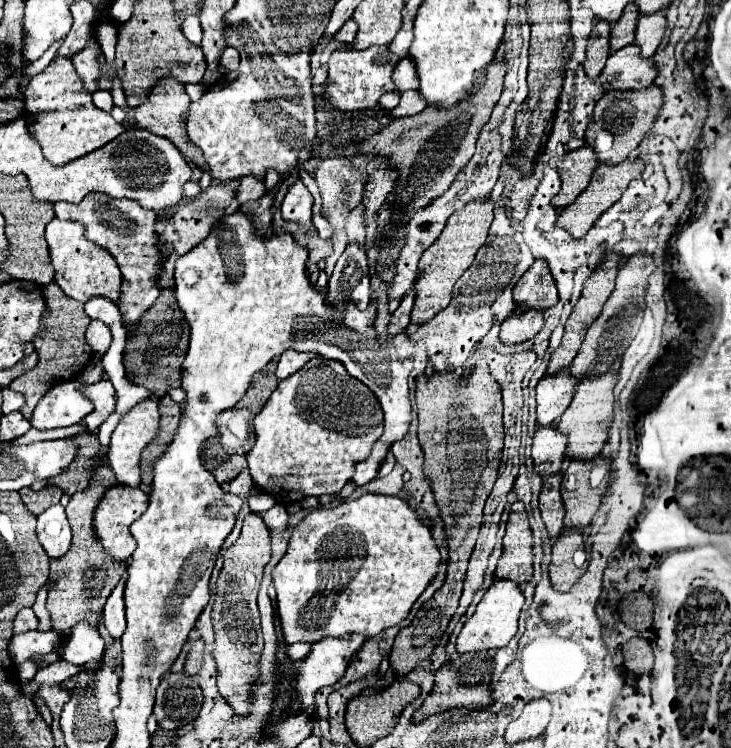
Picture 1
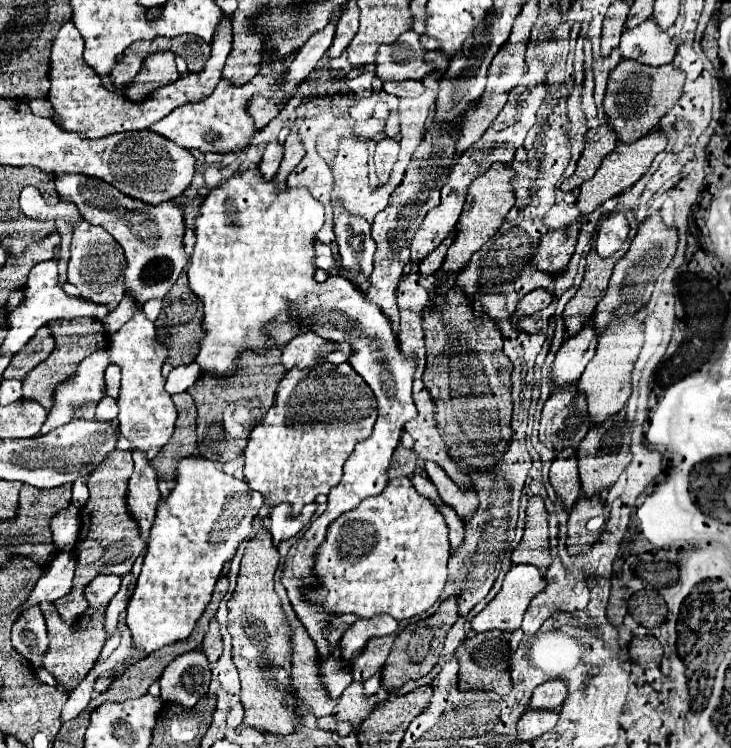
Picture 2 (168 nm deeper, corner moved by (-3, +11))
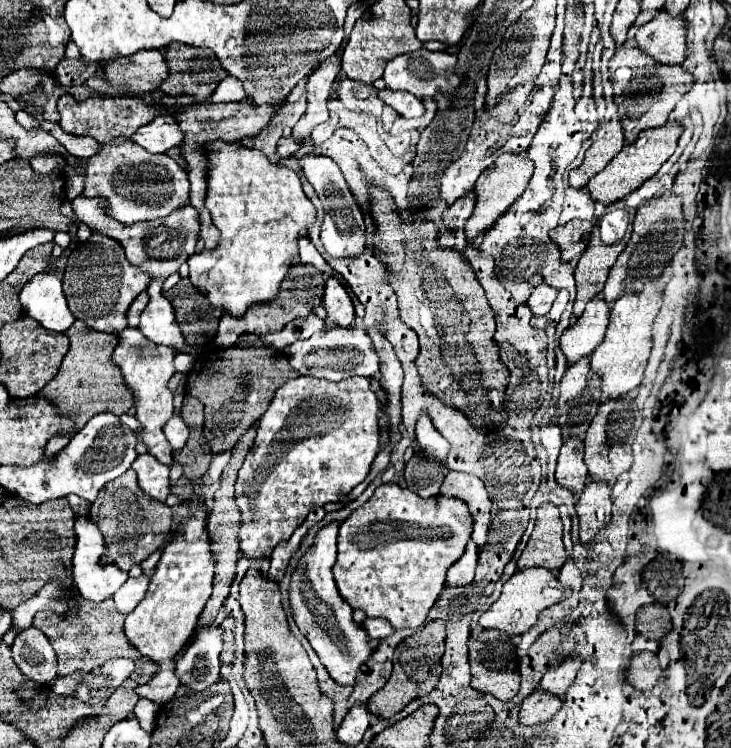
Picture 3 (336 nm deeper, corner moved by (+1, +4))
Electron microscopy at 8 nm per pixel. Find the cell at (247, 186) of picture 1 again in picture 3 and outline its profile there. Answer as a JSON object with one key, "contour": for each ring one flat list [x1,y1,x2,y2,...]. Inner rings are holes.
{"contour":[[292,136,278,140,278,154,280,156,294,156,296,152,300,152,300,145]]}

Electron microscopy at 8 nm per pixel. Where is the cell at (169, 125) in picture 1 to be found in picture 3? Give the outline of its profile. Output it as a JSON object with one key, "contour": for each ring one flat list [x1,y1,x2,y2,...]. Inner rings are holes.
{"contour":[[160,50,136,52,124,60,110,60,104,76,112,86,128,86,132,92,154,92,168,76,168,66]]}

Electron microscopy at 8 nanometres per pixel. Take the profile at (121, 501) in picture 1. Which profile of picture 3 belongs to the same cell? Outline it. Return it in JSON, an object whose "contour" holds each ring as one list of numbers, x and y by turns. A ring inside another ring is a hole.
{"contour":[[140,454,132,464,132,468,138,474,140,488,152,498,164,502,166,496,170,494,170,478,168,478,170,468,160,464,152,454]]}

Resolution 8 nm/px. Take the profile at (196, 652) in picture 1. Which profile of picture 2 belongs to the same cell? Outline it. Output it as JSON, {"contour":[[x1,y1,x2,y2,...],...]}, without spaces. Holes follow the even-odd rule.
{"contour":[[212,619,210,621,210,629,202,641,202,649,204,649,204,655,208,657,210,663,218,661,220,653,222,653,222,637,220,637,220,631,218,631,218,623]]}

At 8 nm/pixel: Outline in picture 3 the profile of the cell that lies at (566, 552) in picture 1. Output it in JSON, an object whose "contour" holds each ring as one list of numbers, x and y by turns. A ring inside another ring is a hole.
{"contour":[[588,480,578,504,580,530,600,530,610,520,612,490,604,480]]}

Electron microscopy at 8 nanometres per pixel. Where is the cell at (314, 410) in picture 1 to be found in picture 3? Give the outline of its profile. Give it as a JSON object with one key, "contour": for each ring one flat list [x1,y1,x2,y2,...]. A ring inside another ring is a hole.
{"contour":[[300,376,278,388,272,404,258,420,256,440,248,452,236,482,236,506,240,510,240,552,250,558,270,558,274,546,286,542,292,532,306,520,308,512,328,502,338,502,354,486,364,482,380,450,378,398,370,390,370,378,354,376,342,382]]}

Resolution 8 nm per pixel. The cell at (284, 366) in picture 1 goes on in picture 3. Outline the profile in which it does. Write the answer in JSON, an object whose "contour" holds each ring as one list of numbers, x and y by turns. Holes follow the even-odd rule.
{"contour":[[334,328,328,332,316,332,308,340,294,342,286,348,290,366,302,376,328,378,332,382,344,380,348,376,372,376,380,368,380,358,372,346,372,340,366,330,358,328]]}

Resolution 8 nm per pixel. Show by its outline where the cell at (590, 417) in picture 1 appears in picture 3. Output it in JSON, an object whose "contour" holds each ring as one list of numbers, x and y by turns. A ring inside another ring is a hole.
{"contour":[[652,280,640,294,626,292,612,304,606,336,590,356,590,368,602,376,602,402,634,390,642,382,642,374,652,350,652,324,662,308,662,298,662,286,658,280]]}

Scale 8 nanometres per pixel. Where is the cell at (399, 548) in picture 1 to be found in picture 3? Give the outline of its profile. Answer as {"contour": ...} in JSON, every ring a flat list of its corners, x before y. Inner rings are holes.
{"contour":[[382,484,376,488,376,496,372,500,368,500,362,508,358,508,356,512,352,512,352,516,348,520,342,522,340,526,340,534,338,534,338,560,336,560,336,566,334,566,334,578,336,578,336,586,342,594,342,598,356,610,364,610,368,616,378,616,378,618,386,618,392,628,420,628,430,612,430,608,434,606,440,590,444,588,444,578,446,578,446,570,456,562,460,560,460,556,464,554,464,548,466,548,466,542,470,540,472,536,472,516,468,512,468,506,464,504,464,500,460,498,452,498,452,496,436,496,436,498,420,498,416,496,414,492,410,492,408,488,400,488,398,484]]}

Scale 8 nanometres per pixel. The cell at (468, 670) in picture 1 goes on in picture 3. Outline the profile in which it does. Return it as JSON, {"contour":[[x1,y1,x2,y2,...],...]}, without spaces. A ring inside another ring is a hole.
{"contour":[[482,630,480,634,474,634,468,640,468,650,470,650,470,660,472,662,482,662,482,668,474,668,474,678,472,686,480,692,492,694,498,700,510,700,518,694,520,690,520,672,518,672,518,656,516,648,506,632,500,630]]}

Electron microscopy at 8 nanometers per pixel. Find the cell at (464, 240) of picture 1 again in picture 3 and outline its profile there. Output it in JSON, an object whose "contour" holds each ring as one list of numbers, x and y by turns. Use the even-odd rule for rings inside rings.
{"contour":[[502,154,492,166,488,166,480,174,476,182,476,206,464,226,466,240,472,240,480,232,488,230,488,226,492,226,522,196,532,178,532,172,534,172,534,162,526,154]]}

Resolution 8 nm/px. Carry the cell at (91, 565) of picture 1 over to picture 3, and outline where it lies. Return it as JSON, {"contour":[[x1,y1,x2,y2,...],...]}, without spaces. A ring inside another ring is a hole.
{"contour":[[132,468,100,490,98,498,90,506,90,518,106,536,108,556,102,556,102,564,116,564,126,572,156,552,172,532,172,510,164,502,152,500,146,492,140,492,136,472],[150,530,154,532,154,538,150,538]]}

